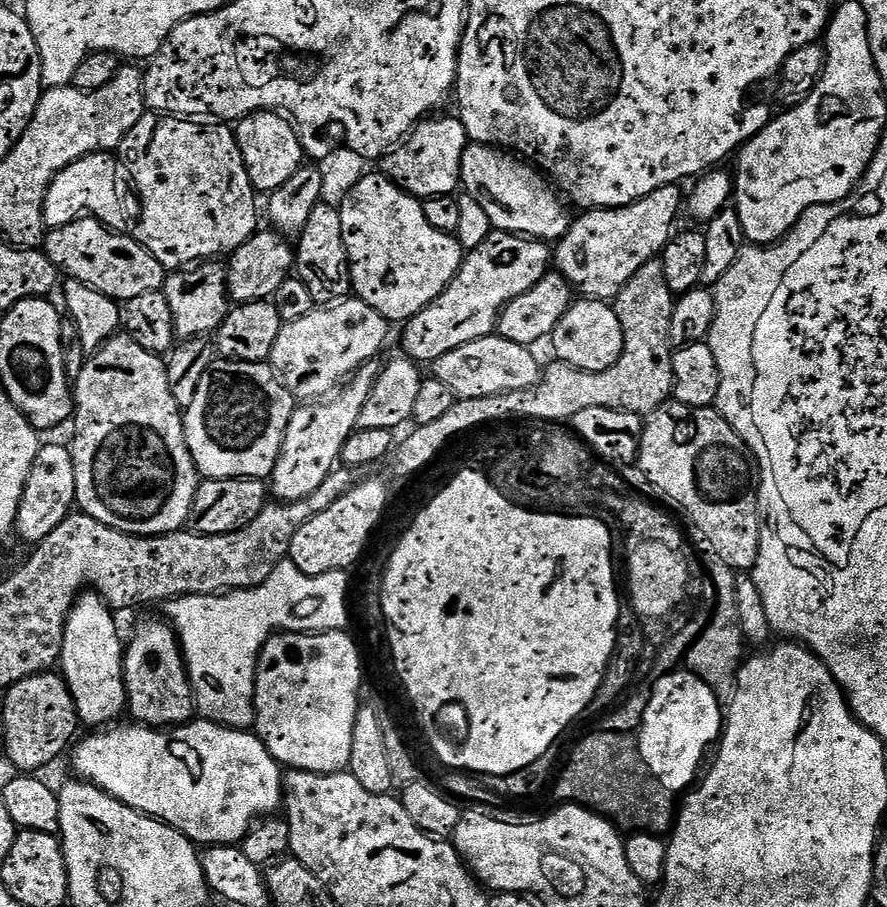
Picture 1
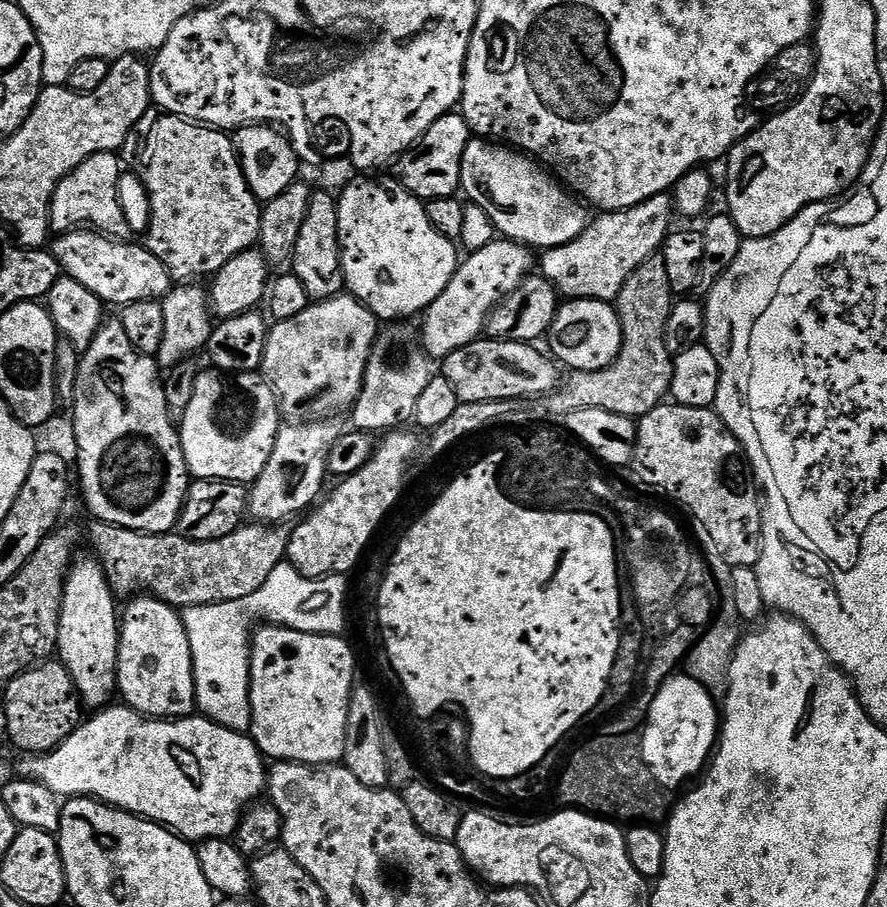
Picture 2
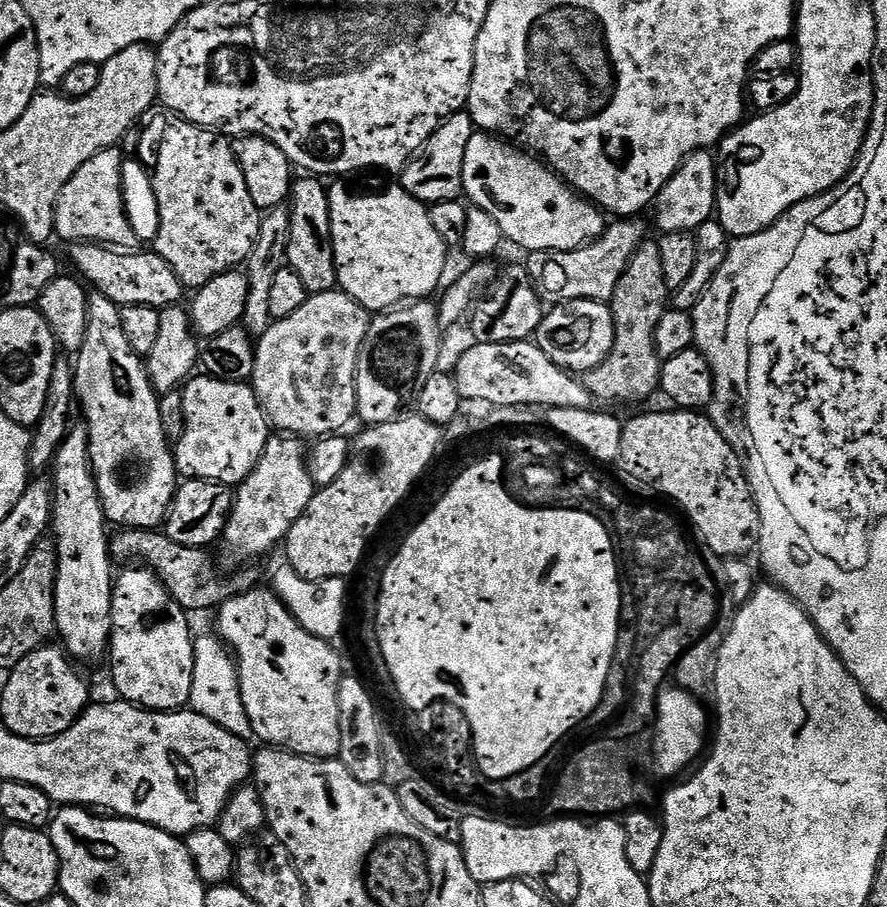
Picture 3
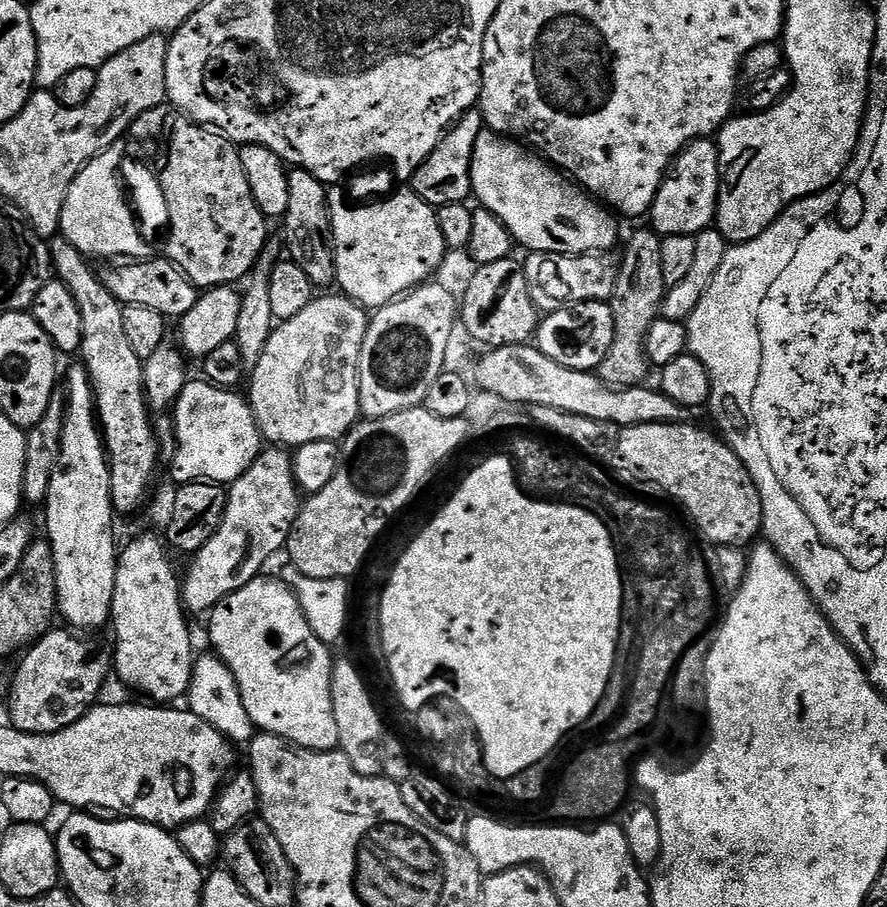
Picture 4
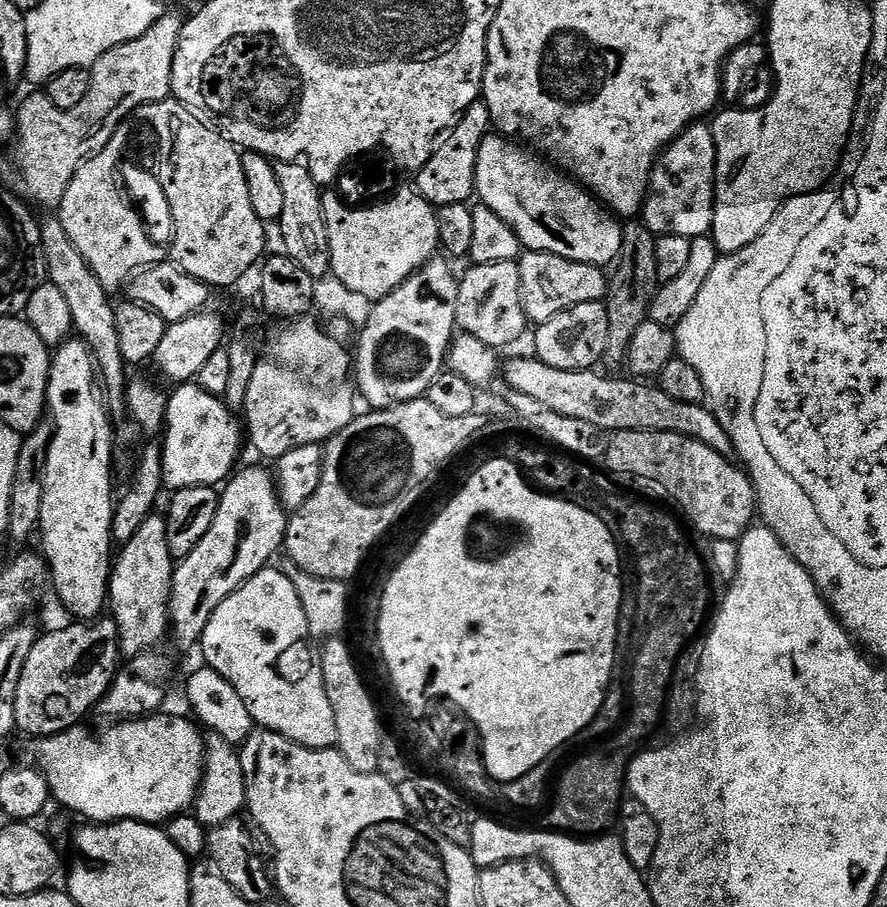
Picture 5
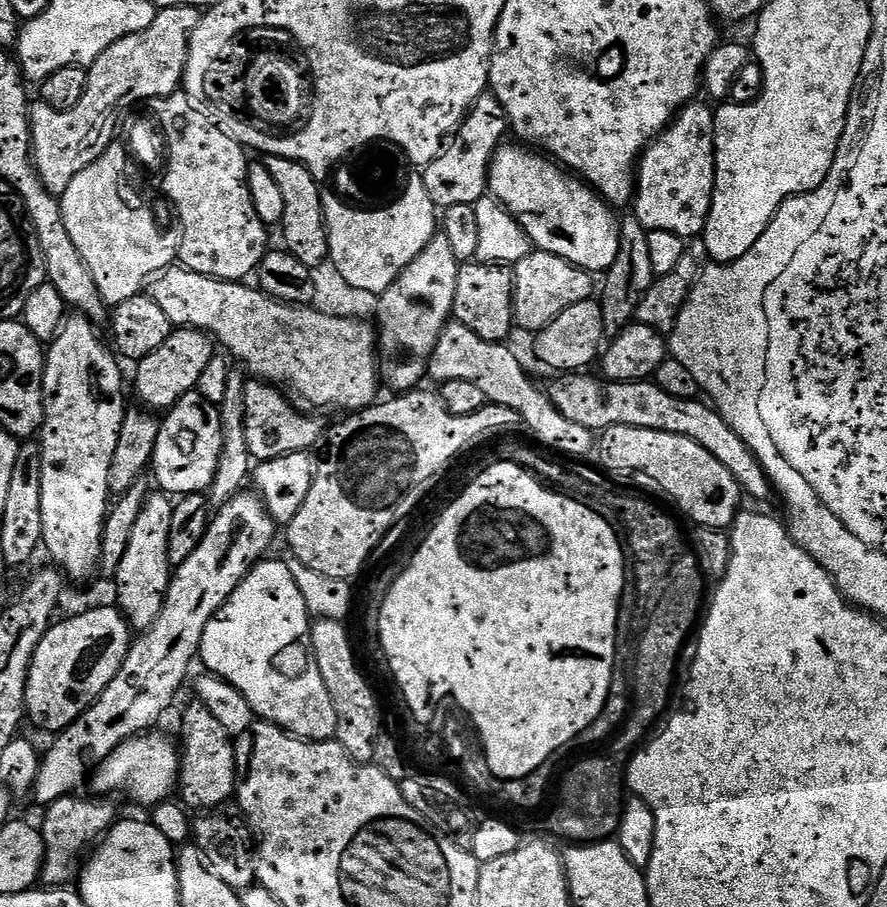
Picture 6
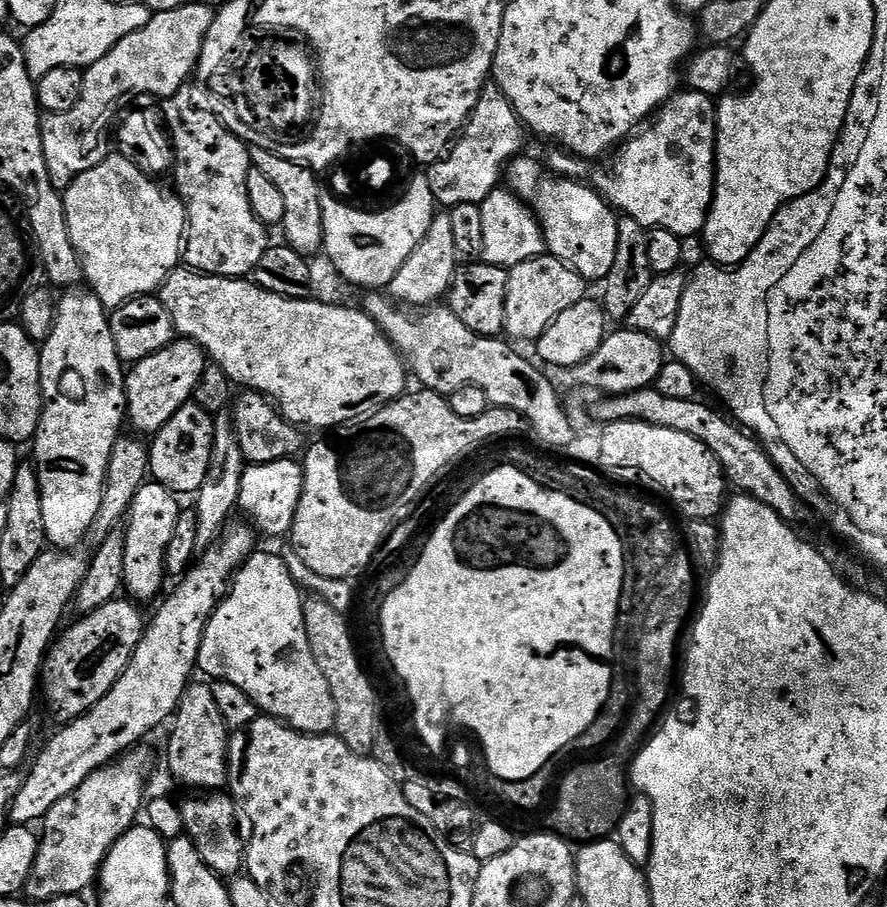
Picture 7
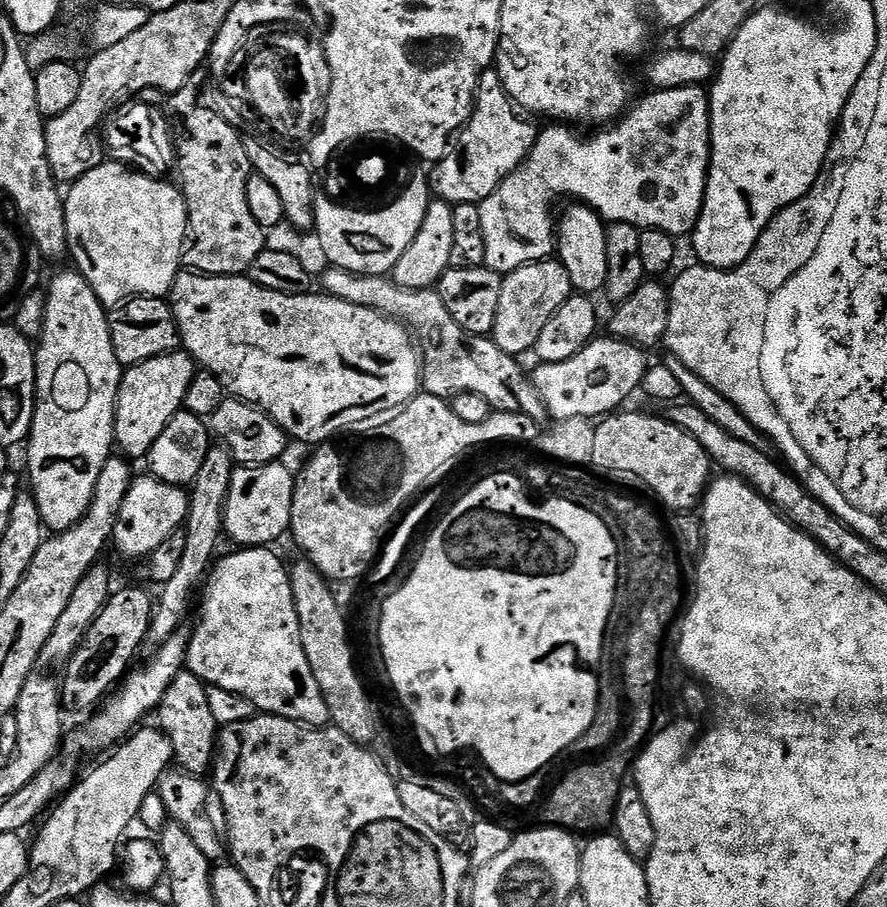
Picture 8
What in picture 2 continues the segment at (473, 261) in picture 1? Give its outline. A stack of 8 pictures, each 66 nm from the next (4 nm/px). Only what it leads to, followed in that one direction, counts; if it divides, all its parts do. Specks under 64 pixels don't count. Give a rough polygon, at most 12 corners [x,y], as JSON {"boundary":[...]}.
{"boundary":[[497,238],[459,261],[423,313],[433,361],[481,339],[534,272],[527,244]]}

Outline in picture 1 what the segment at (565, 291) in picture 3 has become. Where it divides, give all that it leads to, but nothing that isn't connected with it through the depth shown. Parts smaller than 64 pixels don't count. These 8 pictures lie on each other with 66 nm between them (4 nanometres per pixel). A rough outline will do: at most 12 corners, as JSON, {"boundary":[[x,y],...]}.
{"boundary":[[667,184],[577,215],[554,268],[615,301],[663,253],[686,204]]}

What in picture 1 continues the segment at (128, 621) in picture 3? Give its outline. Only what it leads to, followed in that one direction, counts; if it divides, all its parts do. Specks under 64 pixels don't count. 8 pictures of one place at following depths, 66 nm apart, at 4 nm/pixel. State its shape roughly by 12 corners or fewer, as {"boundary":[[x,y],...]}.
{"boundary":[[140,624],[126,644],[127,711],[171,730],[197,715],[176,629]]}

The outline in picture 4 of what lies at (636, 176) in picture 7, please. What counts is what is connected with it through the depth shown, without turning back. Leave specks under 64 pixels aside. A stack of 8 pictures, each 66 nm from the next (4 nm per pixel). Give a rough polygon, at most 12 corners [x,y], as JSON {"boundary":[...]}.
{"boundary":[[694,140],[650,209],[663,238],[713,227],[720,150]]}

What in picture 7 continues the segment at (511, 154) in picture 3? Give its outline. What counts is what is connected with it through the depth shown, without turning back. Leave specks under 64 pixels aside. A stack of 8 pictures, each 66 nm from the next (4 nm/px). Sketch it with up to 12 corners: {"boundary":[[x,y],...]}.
{"boundary":[[521,154],[507,187],[545,249],[589,282],[618,254],[618,216],[595,188]]}

